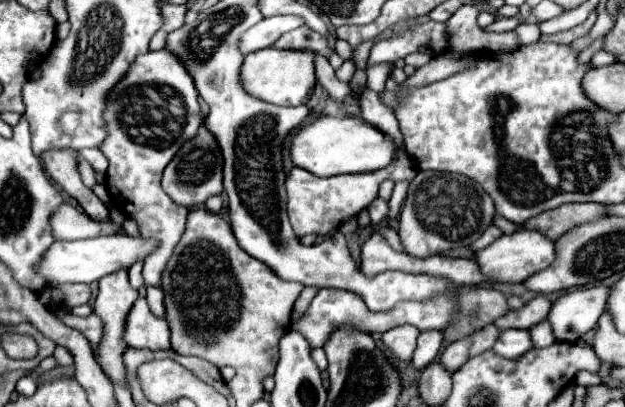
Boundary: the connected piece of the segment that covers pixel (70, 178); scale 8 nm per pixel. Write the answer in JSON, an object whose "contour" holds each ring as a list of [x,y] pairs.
{"contour":[[[57,148],[57,150],[45,150],[41,154],[41,160],[45,164],[47,174],[71,196],[75,198],[83,210],[97,220],[109,218],[107,206],[93,194],[91,188],[87,188],[81,182],[77,162],[79,162],[79,152],[73,148]]]}

